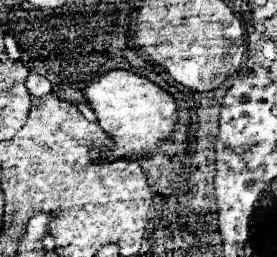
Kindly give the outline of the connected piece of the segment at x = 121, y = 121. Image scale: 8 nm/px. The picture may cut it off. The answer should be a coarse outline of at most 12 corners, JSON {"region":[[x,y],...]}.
{"region":[[132,71],[96,77],[84,97],[114,141],[108,161],[152,149],[176,101]]}

